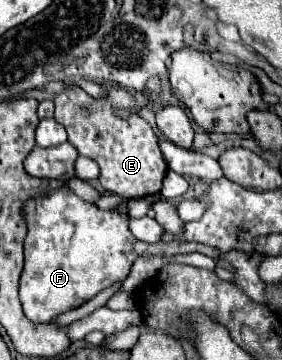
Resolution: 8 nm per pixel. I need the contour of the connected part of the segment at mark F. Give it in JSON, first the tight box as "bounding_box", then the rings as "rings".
{"bounding_box":[20,186,204,322],"rings":[[[68,186],[38,200],[28,200],[24,218],[28,222],[28,236],[24,240],[20,302],[26,318],[32,322],[50,322],[58,314],[94,298],[114,282],[126,280],[138,256],[204,252],[202,244],[142,244],[126,226],[126,216],[84,202]]]}

